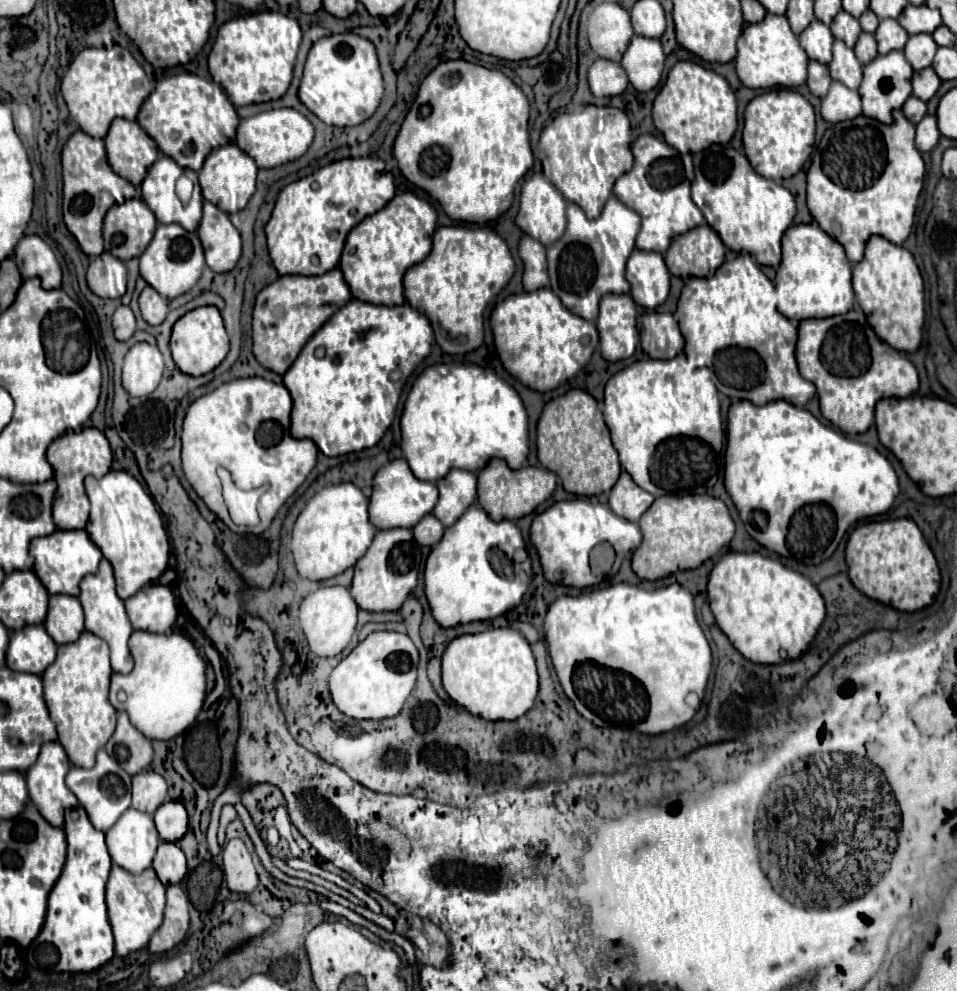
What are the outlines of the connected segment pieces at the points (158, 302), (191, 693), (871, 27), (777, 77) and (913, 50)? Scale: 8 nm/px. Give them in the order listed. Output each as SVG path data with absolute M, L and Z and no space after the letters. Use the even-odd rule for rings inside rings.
M144 287L144 291L140 293L140 313L142 319L150 325L160 325L166 315L168 315L168 299L164 299L156 289L152 287Z
M134 631L132 639L128 641L132 657L134 657L134 669L128 675L114 673L112 683L110 683L110 703L116 711L126 711L128 719L132 719L132 725L144 733L148 739L170 739L186 731L196 715L200 713L204 705L204 695L206 695L206 663L198 655L198 649L194 643L182 635L180 631L168 631L162 635L148 633L148 631ZM124 691L126 699L118 701L118 693Z
M868 9L868 11L864 11L864 15L860 15L860 27L866 31L866 33L874 33L876 31L876 27L878 27L878 17Z
M766 13L760 23L748 23L738 37L738 53L734 57L734 67L740 81L750 89L772 89L776 85L798 87L806 81L808 55L800 47L796 35L790 31L786 15Z
M918 33L918 35L910 35L908 37L908 43L904 45L904 55L906 59L910 61L910 65L920 71L920 69L926 69L932 65L932 59L934 59L934 53L936 53L938 45L936 41L932 39L932 35L928 33Z

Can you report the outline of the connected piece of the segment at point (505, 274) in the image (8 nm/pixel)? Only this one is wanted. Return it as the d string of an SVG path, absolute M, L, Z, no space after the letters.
M443 226L436 229L432 237L432 251L430 255L410 267L404 275L404 297L410 307L416 307L418 311L424 311L428 315L428 321L432 323L436 343L446 353L468 353L482 345L484 341L484 319L482 313L486 305L504 289L504 285L514 275L514 259L510 255L510 249L506 241L494 233L494 230L482 226Z

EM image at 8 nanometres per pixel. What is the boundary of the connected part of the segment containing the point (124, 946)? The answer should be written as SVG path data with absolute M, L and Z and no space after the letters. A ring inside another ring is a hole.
M112 865L110 879L106 883L106 907L108 907L108 921L114 933L114 953L118 957L126 957L132 951L138 951L148 945L152 933L160 927L164 915L164 897L166 889L150 869L144 869L140 875L132 875L118 865Z

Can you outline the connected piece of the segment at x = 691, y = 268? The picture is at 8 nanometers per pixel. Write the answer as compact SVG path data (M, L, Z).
M706 223L686 231L684 235L676 235L664 255L664 261L666 261L666 267L670 269L672 275L678 275L678 277L688 277L688 275L694 275L694 277L712 277L714 271L722 265L724 261L724 253L726 253L726 247L720 239L720 235L716 235L716 231L712 231L712 227L708 227Z

